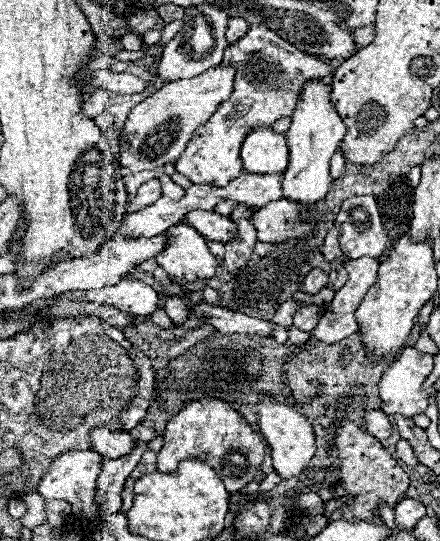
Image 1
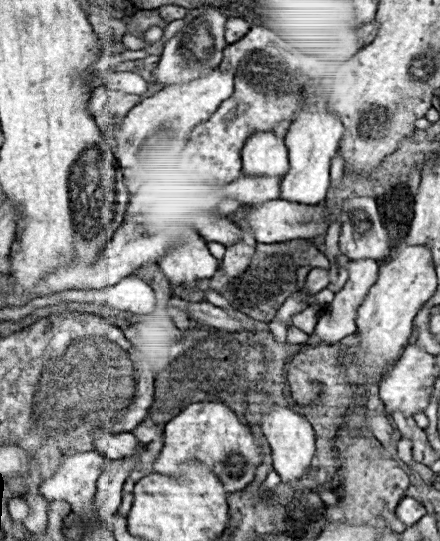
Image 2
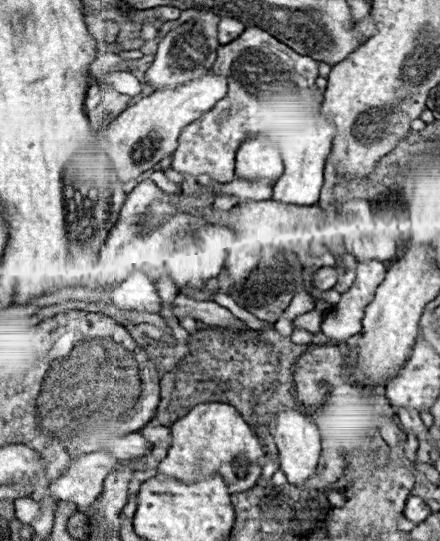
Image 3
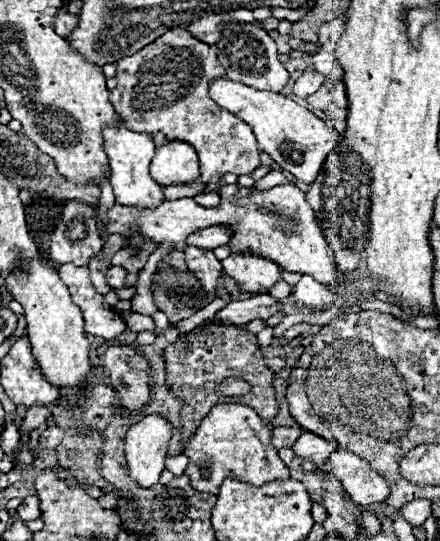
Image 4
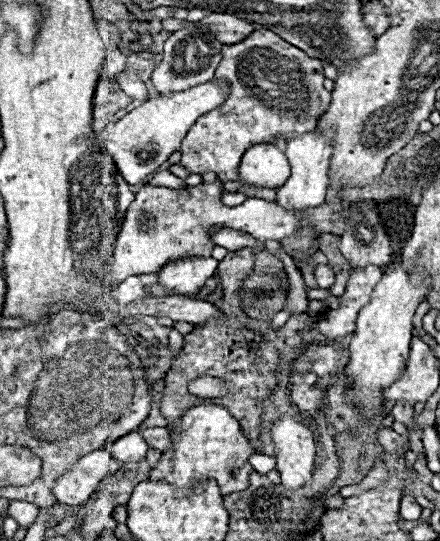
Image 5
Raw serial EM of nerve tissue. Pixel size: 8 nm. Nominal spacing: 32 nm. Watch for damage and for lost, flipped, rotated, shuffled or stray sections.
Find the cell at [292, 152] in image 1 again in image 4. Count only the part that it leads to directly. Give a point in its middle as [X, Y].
[129, 152]

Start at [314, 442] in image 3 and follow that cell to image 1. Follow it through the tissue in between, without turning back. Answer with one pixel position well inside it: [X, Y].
[292, 440]

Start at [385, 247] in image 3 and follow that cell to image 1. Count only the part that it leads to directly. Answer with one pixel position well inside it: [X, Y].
[362, 236]

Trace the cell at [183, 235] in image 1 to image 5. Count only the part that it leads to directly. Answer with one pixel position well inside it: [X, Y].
[186, 279]

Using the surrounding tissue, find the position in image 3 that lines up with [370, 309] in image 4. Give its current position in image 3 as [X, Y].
[75, 309]

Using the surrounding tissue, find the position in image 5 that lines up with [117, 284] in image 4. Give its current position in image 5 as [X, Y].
[322, 284]

